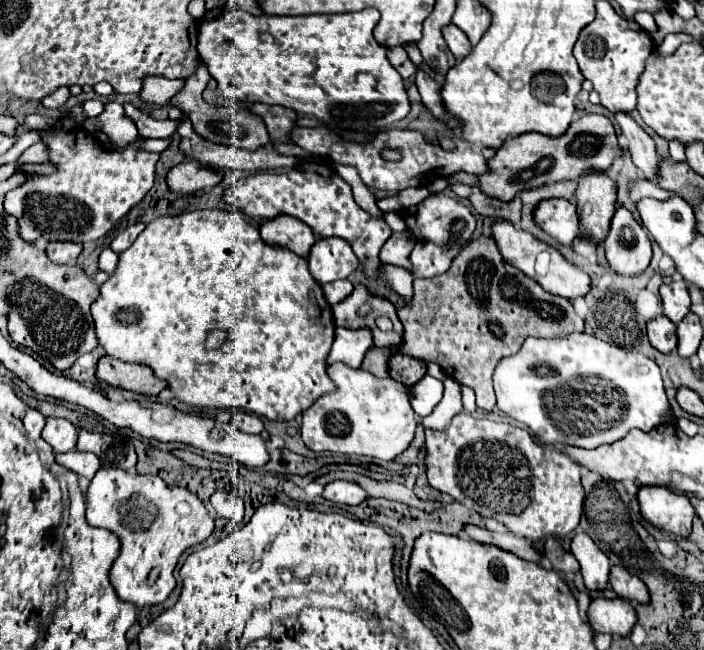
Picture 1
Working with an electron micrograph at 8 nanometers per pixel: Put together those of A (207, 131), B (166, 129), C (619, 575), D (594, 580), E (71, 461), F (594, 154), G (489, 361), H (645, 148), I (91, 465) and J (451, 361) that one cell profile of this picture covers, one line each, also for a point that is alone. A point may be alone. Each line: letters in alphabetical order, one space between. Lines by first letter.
A
B
C
D
E I
F
G J
H

